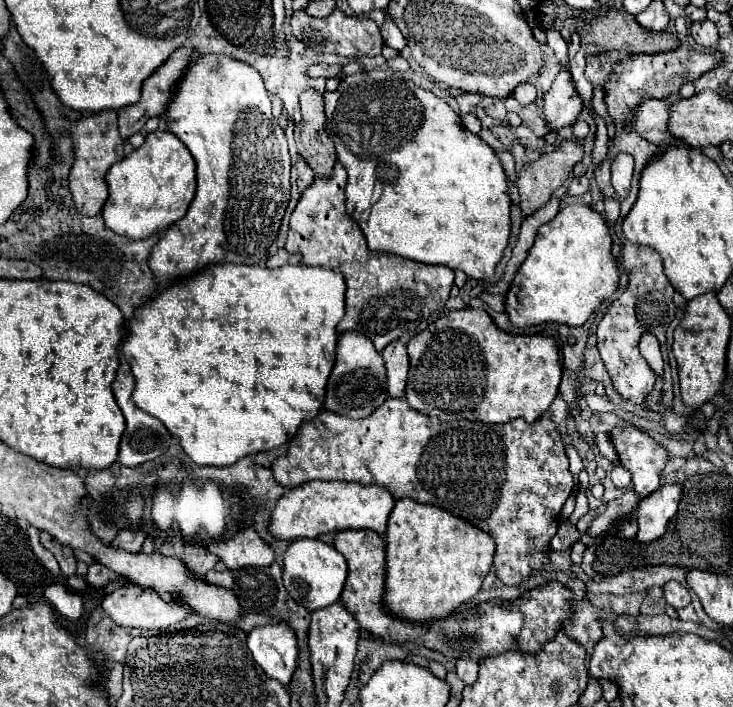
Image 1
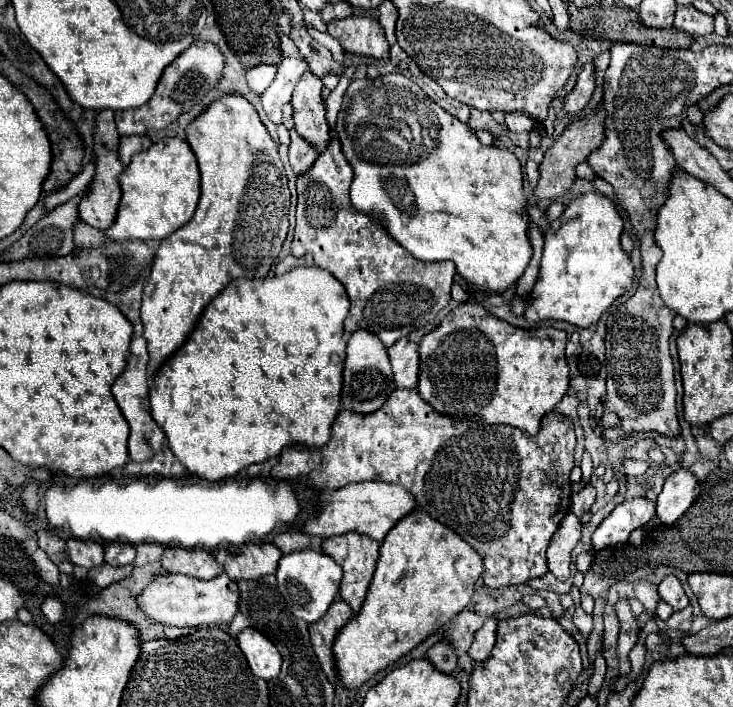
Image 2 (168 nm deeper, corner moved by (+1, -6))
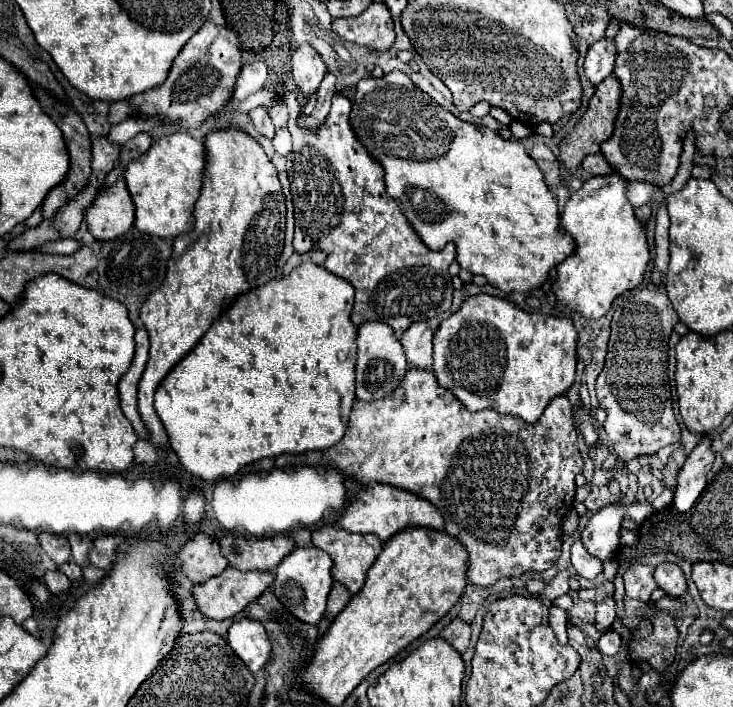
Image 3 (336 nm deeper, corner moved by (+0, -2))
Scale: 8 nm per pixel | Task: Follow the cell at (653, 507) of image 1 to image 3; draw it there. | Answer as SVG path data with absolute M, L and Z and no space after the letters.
M708 437L700 441L700 445L688 455L684 467L678 471L678 483L674 489L672 505L678 513L690 511L694 501L706 487L706 473L712 469L714 453L710 449Z

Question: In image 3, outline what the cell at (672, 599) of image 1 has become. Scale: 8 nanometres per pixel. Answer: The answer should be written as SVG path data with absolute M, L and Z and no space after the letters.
M662 563L656 567L656 573L654 573L654 579L658 583L660 589L664 589L664 593L668 597L682 597L686 593L686 579L684 579L684 573L678 565L674 563Z

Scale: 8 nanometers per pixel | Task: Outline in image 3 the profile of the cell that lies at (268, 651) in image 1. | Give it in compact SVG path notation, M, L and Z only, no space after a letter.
M244 617L240 621L234 621L226 637L228 645L236 651L236 655L240 655L240 659L252 673L264 669L270 663L272 643L264 627L260 627L260 623L256 623L254 619Z

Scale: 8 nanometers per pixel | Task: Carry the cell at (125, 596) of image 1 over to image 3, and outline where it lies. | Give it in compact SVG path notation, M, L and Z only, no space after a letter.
M226 567L218 577L212 577L206 583L194 585L192 597L194 597L198 609L204 617L220 621L220 619L228 619L228 617L238 615L252 599L256 599L256 595L262 595L262 591L272 585L272 581L274 581L272 573L262 573L262 571L242 573L242 571L234 571L232 567Z

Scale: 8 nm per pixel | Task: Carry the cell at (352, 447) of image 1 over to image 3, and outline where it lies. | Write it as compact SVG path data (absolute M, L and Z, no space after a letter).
M410 367L404 383L388 399L362 405L356 401L342 441L330 449L302 455L302 465L332 467L334 463L336 471L354 477L358 483L388 483L428 499L440 509L446 523L444 529L468 547L468 581L488 587L500 577L542 573L560 557L560 523L574 505L574 477L584 465L576 437L572 407L566 395L552 399L536 423L498 415L492 409L470 413L450 391L444 391L436 383L430 371Z

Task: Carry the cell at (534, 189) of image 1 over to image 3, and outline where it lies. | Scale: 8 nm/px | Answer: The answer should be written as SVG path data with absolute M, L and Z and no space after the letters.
M612 75L608 79L604 79L604 83L600 83L596 87L596 93L592 95L586 113L582 115L582 119L576 123L576 127L558 143L560 149L560 161L562 165L572 173L578 169L578 165L582 163L582 159L590 153L598 153L600 151L600 143L610 139L612 135L612 127L614 127L614 119L616 119L616 111L618 111L618 97L620 97L620 85L618 79L614 79Z

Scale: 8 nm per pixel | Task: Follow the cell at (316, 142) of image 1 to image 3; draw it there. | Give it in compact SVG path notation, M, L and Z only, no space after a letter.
M302 45L292 55L292 73L300 91L312 95L318 91L320 81L326 75L326 65L310 45Z

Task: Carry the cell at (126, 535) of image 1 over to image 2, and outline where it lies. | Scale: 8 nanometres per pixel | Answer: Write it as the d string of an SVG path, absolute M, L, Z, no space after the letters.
M109 543L105 547L105 563L113 567L125 567L131 565L135 559L135 547L129 543Z

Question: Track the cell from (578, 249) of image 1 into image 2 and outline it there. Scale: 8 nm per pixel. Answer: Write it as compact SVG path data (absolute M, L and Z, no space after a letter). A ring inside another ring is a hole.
M585 193L571 201L545 237L541 273L529 295L525 319L531 323L557 319L581 329L595 325L603 311L633 287L635 267L621 247L621 233L623 219L609 197ZM561 269L565 275L559 273Z

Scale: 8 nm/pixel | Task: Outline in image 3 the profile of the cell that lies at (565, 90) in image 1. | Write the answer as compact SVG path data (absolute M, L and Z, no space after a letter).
M600 39L596 41L586 55L584 61L584 75L586 79L596 87L602 83L614 69L614 59L616 59L616 47L614 41L610 39Z

